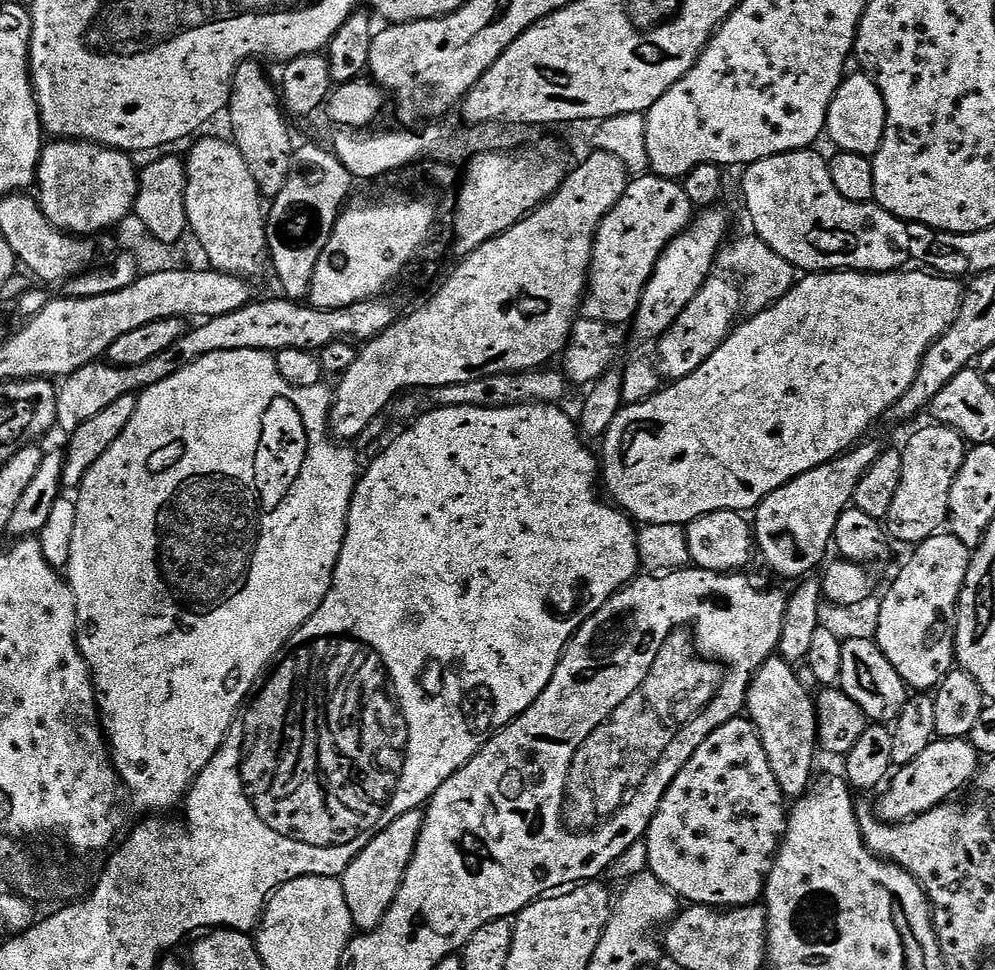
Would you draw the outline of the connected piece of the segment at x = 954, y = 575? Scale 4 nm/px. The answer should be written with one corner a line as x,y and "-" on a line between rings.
937,534
930,538
926,538
922,543
915,545
913,552
916,553
909,558
908,565
897,574
896,581
888,588
888,593
882,596
880,601
881,617
878,618
878,628
874,639
878,647
881,648
882,654
890,660
890,665
894,666
894,670
898,672
909,689
935,690
937,686
944,681
945,674
953,671
954,668
954,661
956,658
956,613
960,603
960,591
964,588
968,567
972,561
972,552
970,551
969,545
963,544
961,540
951,534

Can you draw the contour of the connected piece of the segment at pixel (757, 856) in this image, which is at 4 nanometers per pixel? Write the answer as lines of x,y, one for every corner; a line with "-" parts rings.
747,718
731,720
722,726
718,726
718,730
714,730
709,734
706,742
702,742
702,746
698,746
698,750
694,750
694,754
688,759
686,766
682,766
682,770
666,790
658,810
648,823
646,833
646,845
648,844
647,871
654,873
658,878
658,882
662,882
667,886
681,901
688,900
684,902
689,905
707,906
717,910
745,908
747,904
757,903
764,895
764,881
768,879
768,871
772,868
772,857
776,855
776,850
780,846
785,823
786,798
778,786
778,781
774,778
774,770
770,770
770,758
766,758
766,750
762,746
758,730
752,725
752,721

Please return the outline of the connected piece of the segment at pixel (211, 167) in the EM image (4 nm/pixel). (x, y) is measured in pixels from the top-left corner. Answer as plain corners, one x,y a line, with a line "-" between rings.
208,136
199,140
186,155
184,201
188,228
196,235
205,258
215,271
251,277
260,259
265,259
268,247
266,212
264,208
260,209
260,187
250,174
250,166
246,166
246,158
242,158
231,139

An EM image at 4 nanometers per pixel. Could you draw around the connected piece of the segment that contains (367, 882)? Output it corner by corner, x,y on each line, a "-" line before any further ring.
420,808
394,818
394,822
390,822
390,826
377,834
350,862
342,883
346,906
350,906
350,918
357,929
371,930
382,922
402,886
402,878
412,861
423,821
424,813

